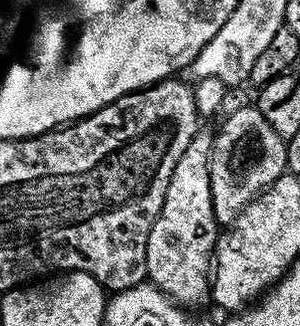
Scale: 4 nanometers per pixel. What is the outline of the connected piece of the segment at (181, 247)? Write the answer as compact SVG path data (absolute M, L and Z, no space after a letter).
M206 124L199 127L192 143L184 150L176 169L172 172L168 190L165 192L164 205L160 216L153 222L152 230L148 234L148 246L145 249L145 266L147 279L151 285L157 287L171 301L178 303L183 309L197 310L207 304L212 298L212 263L220 237L220 223L215 219L212 208L210 158L214 147L215 129Z

